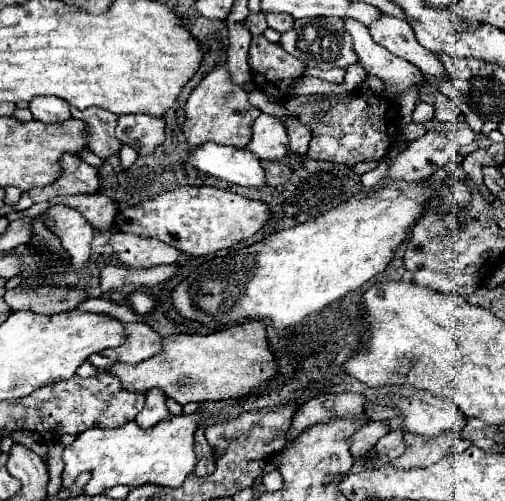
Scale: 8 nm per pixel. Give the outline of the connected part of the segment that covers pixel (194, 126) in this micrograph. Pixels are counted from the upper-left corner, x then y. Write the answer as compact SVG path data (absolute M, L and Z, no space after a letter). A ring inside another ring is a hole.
M226 65L216 67L210 71L200 85L192 91L192 95L186 101L186 121L184 121L184 135L188 139L188 147L202 145L206 141L232 145L232 147L246 147L252 137L252 123L260 115L260 109L254 109L248 103L248 91L242 85L236 85L230 77L230 71Z

